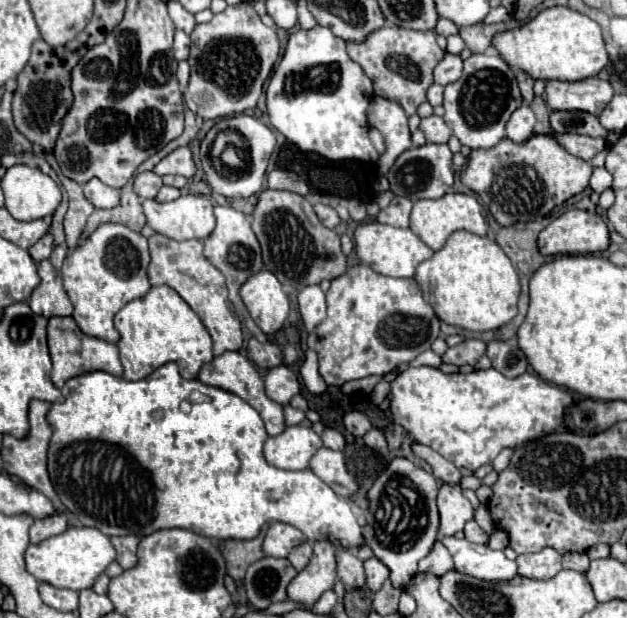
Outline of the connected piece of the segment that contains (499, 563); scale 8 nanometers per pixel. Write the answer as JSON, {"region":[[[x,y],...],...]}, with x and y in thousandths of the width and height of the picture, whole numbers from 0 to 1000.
{"region":[[[705,867],[702,877],[724,903],[724,922],[766,939],[813,939],[823,932],[823,909],[810,906],[804,893],[769,880],[753,880],[727,867]]]}

